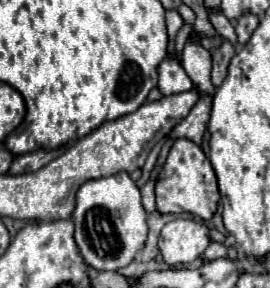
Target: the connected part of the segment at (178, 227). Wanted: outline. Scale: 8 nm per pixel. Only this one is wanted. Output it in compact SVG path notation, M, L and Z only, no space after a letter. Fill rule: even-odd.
M176 217L174 221L166 223L158 239L158 249L168 267L182 267L186 263L192 263L204 253L208 245L208 225L198 219L186 217Z

